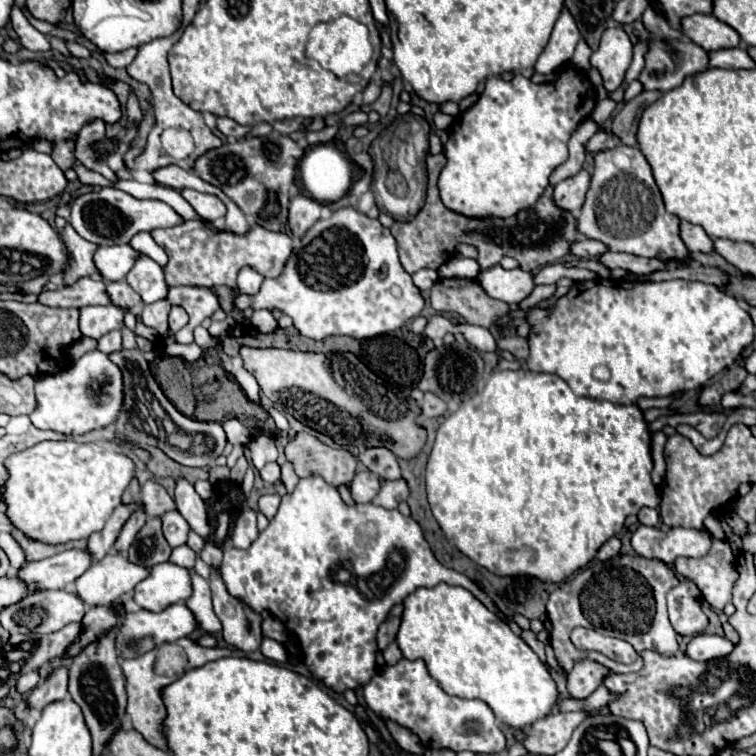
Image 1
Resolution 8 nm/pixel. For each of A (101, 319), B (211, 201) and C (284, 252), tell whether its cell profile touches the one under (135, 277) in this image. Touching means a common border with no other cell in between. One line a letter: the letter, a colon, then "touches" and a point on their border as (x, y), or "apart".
A: apart
B: apart
C: touches (165, 278)

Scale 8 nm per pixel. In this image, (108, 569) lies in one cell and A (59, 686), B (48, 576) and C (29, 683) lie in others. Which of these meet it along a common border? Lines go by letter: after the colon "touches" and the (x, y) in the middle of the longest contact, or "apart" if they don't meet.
A: apart
B: touches (81, 575)
C: apart

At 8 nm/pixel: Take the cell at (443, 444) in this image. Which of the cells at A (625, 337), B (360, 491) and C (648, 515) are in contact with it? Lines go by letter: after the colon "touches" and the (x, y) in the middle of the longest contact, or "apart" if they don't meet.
A: touches (573, 392)
B: apart
C: touches (647, 506)

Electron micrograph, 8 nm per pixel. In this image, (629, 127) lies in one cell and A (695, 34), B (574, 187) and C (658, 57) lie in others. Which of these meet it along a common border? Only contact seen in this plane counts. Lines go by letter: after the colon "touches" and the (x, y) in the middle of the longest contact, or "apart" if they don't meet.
A: apart
B: apart
C: touches (654, 89)

